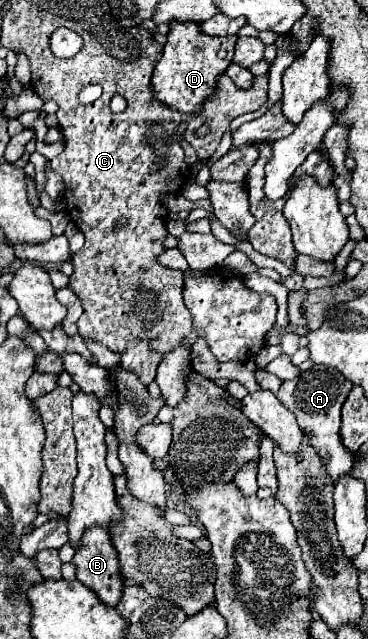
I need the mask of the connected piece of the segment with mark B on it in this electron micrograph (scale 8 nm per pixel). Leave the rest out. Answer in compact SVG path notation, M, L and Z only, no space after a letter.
M92 527L88 531L84 531L84 537L80 539L80 545L72 557L72 563L76 565L76 579L80 583L84 583L86 587L90 587L102 603L116 607L120 601L120 595L124 591L124 577L120 575L120 567L118 567L118 551L112 547L110 543L110 535L108 529L104 527Z

